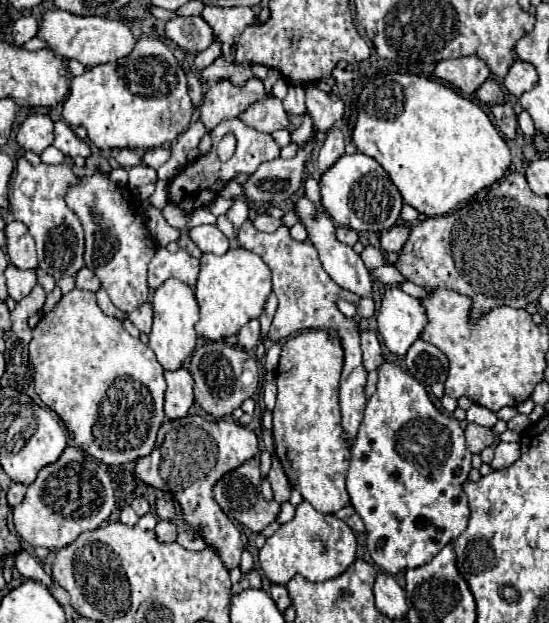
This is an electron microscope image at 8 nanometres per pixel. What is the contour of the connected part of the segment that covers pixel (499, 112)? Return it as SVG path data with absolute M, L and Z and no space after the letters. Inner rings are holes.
M495 104L491 108L493 116L495 116L495 124L497 128L509 138L509 140L515 140L515 128L517 128L517 116L511 108L511 104Z

